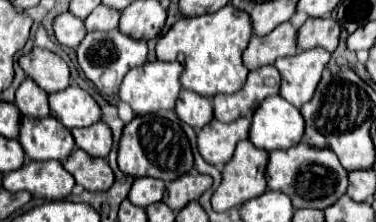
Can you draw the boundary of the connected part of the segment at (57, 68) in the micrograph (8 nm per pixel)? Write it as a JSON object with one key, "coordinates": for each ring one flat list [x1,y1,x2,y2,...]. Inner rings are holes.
{"coordinates":[[35,46,29,54,23,54,19,58,19,66,47,94,59,92,71,84,69,66,63,62,61,56,57,56,49,50]]}

